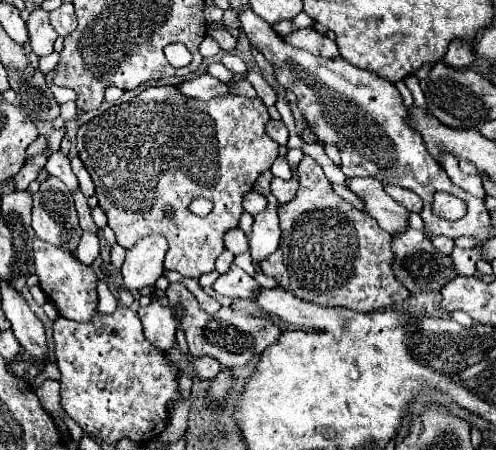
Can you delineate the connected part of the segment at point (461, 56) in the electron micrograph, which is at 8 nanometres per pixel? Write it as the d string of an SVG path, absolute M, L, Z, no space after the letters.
M453 40L447 48L447 54L443 56L443 62L451 68L467 68L475 56L471 56L471 44L465 44L461 40Z

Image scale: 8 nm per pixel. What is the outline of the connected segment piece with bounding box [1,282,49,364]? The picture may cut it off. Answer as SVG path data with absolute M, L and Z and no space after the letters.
M1 282L1 296L3 296L3 312L11 322L11 330L23 352L39 364L47 362L47 340L41 320L29 310L27 302L21 298L17 290L11 290L7 282Z

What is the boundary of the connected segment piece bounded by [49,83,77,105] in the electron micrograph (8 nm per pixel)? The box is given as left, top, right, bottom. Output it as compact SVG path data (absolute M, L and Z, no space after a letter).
M53 83L50 84L49 88L53 92L55 99L59 105L68 101L76 101L77 99L75 91L71 89L60 88Z

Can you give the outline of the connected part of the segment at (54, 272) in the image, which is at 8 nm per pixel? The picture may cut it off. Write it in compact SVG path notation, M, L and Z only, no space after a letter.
M43 240L33 242L33 258L35 258L35 270L39 276L39 286L47 294L47 298L55 304L57 312L63 318L75 320L75 322L89 322L97 314L97 274L91 266L81 264L77 258L73 258L69 252L55 248L53 244L47 244Z

